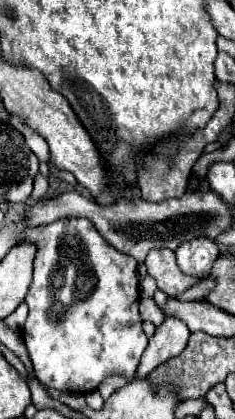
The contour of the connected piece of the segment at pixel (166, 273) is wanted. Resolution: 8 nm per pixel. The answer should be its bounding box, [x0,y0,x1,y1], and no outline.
[144,249,200,297]

